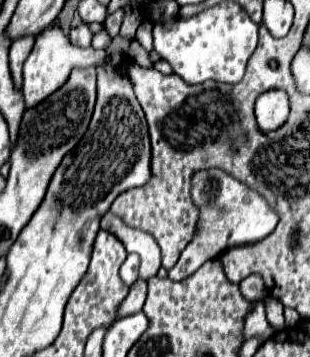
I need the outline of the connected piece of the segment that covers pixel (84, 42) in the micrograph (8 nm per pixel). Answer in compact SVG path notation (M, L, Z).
M82 23L82 25L74 27L74 29L70 29L70 41L76 47L90 47L90 43L92 43L92 31L88 29L88 25Z

